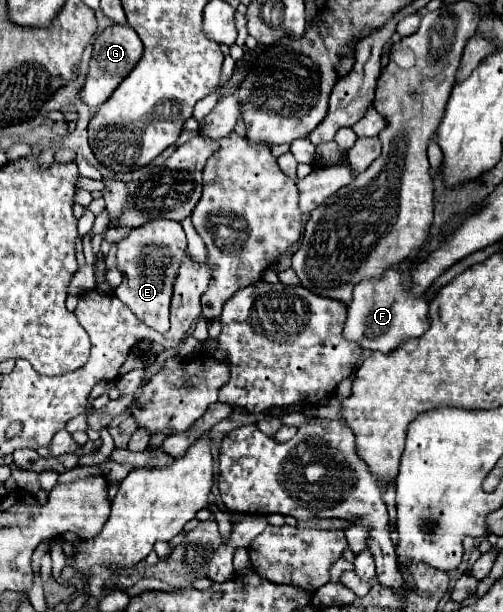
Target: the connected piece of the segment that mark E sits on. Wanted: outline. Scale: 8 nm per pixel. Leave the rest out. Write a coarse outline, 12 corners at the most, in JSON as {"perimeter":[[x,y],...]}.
{"perimeter":[[149,221],[117,245],[115,295],[169,331],[171,283],[187,241]]}

